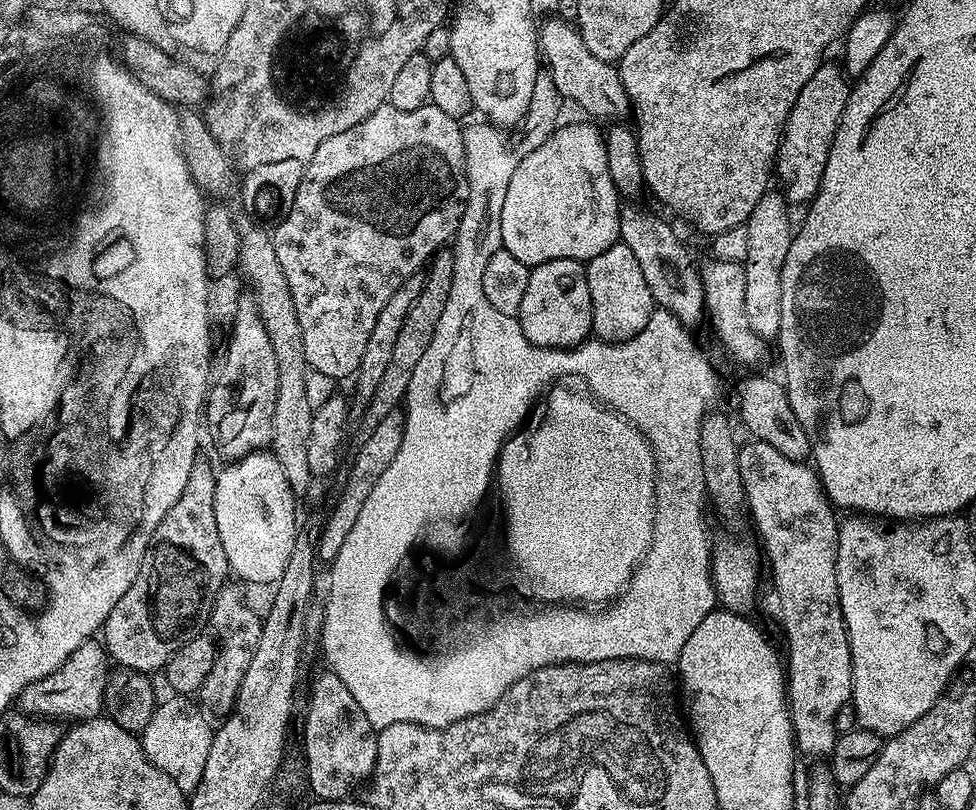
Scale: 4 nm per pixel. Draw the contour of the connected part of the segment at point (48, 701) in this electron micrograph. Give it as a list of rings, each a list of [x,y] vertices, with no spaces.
[[[89,642],[78,646],[74,654],[54,674],[26,686],[18,697],[19,711],[25,716],[51,722],[79,722],[101,715],[104,707],[104,691],[110,675],[110,660],[99,643]]]

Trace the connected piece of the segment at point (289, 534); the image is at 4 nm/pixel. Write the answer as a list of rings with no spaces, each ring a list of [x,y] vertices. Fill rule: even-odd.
[[[253,450],[231,461],[216,476],[216,484],[212,488],[212,509],[218,525],[219,541],[222,542],[231,573],[246,582],[254,584],[274,584],[283,579],[284,570],[292,554],[296,552],[296,520],[297,497],[293,495],[291,486],[287,484],[286,475],[275,460],[271,451]]]

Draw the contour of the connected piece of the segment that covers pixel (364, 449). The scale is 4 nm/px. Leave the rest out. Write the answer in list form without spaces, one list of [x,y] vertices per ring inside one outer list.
[[[392,413],[387,415],[374,430],[363,437],[364,442],[354,454],[346,474],[346,480],[331,512],[327,513],[323,532],[318,540],[316,554],[324,561],[324,564],[330,564],[338,556],[339,550],[342,550],[342,544],[346,542],[346,535],[354,526],[363,502],[369,497],[370,490],[374,488],[374,483],[378,482],[378,478],[382,476],[383,471],[393,462],[395,454],[398,454],[403,433],[403,419],[397,413]]]

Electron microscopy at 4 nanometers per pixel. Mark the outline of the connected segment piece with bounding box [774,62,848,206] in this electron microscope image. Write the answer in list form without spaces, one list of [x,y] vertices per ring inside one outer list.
[[[821,63],[820,67],[814,70],[814,74],[810,74],[806,86],[802,86],[790,110],[774,165],[775,175],[780,175],[780,180],[784,183],[782,195],[789,205],[807,206],[816,197],[816,191],[822,182],[828,151],[848,101],[844,80],[846,81],[846,76],[839,63]]]

